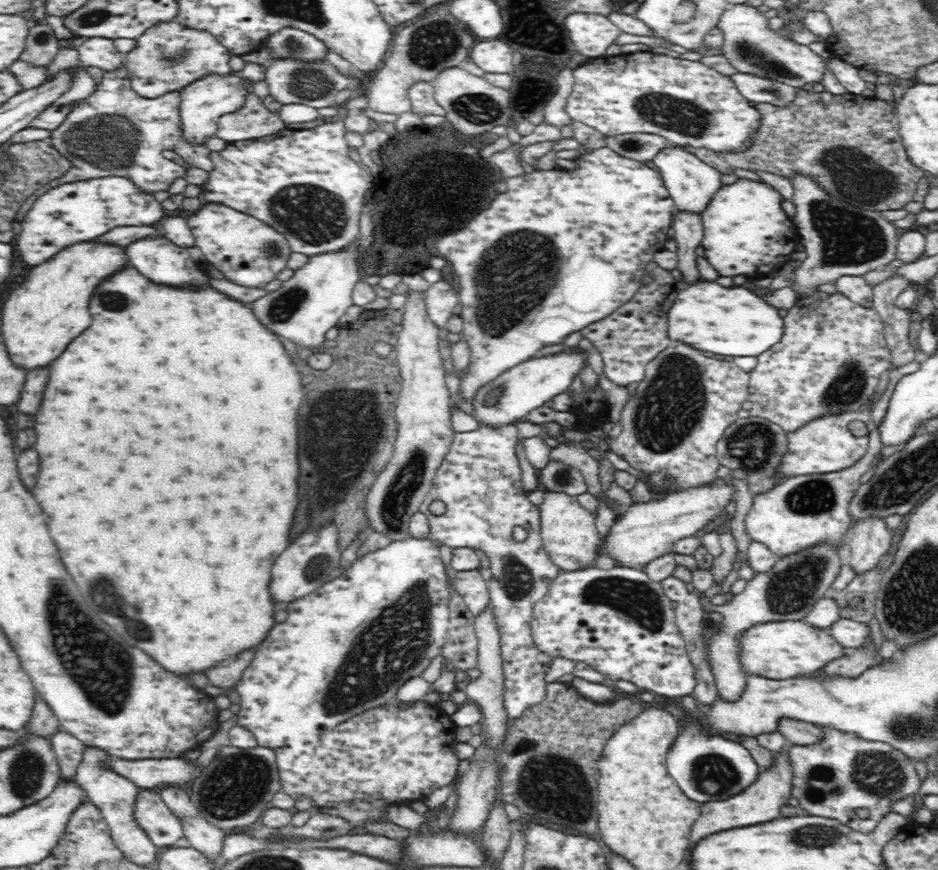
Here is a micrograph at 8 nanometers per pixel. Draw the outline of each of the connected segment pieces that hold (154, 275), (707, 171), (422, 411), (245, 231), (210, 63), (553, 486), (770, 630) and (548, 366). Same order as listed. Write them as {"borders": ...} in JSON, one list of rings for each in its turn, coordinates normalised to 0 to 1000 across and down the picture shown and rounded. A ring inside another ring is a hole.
{"borders":[[[[156,271],[151,276],[143,276],[136,280],[136,293],[139,293],[139,306],[145,308],[151,317],[162,322],[164,326],[175,326],[175,329],[186,329],[186,331],[219,331],[223,329],[222,317],[208,302],[198,285],[188,283],[177,271]]],[[[716,166],[704,172],[695,186],[699,189],[699,195],[706,201],[707,211],[711,216],[713,228],[717,230],[721,243],[747,247],[759,230],[761,222],[771,213],[768,208],[769,198],[748,186],[738,171],[729,168]]],[[[437,333],[431,349],[431,377],[426,377],[424,394],[421,398],[428,418],[430,440],[429,451],[425,452],[424,464],[421,464],[421,485],[423,497],[421,498],[420,526],[417,526],[405,543],[404,548],[399,553],[398,560],[393,563],[389,575],[388,590],[390,590],[391,605],[394,609],[407,611],[417,622],[432,620],[438,616],[435,607],[435,599],[447,586],[455,566],[461,561],[463,548],[467,537],[480,520],[480,511],[483,507],[483,494],[479,483],[480,451],[474,440],[474,425],[471,421],[468,405],[469,384],[468,378],[458,369],[455,354],[453,353],[453,340],[448,336]]],[[[216,233],[213,241],[209,241],[199,252],[200,260],[208,274],[208,283],[211,283],[217,292],[220,302],[227,303],[240,320],[256,329],[264,331],[280,331],[294,320],[294,316],[306,307],[308,294],[312,291],[306,283],[306,276],[301,269],[285,260],[269,248],[258,246],[248,239],[238,237],[238,234]]],[[[190,23],[173,24],[165,29],[160,29],[146,45],[139,60],[132,62],[133,80],[136,94],[144,108],[150,113],[164,114],[177,107],[194,103],[217,90],[217,87],[242,87],[245,86],[247,78],[243,70],[247,67],[245,59],[232,48],[228,38],[224,38],[220,32],[200,31],[200,29],[190,26]]],[[[586,530],[574,540],[576,554],[587,566],[599,566],[606,570],[616,570],[625,566],[626,556],[617,540],[595,530]]],[[[812,714],[795,722],[787,731],[786,754],[795,776],[836,782],[855,774],[870,772],[891,755],[901,753],[900,745],[883,725],[855,714]]],[[[606,400],[590,409],[578,411],[571,409],[560,414],[558,417],[538,425],[531,434],[518,441],[509,452],[509,455],[505,455],[503,479],[509,483],[511,489],[532,491],[538,487],[550,487],[550,485],[559,483],[569,469],[578,467],[580,462],[588,460],[599,451],[606,451],[618,425],[626,420],[626,415],[625,403],[620,402],[620,405],[611,407],[611,405],[607,405]]]]}

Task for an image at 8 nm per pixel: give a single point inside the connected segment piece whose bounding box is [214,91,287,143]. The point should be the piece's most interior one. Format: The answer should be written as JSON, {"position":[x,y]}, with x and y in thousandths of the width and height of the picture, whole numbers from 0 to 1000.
{"position":[269,138]}

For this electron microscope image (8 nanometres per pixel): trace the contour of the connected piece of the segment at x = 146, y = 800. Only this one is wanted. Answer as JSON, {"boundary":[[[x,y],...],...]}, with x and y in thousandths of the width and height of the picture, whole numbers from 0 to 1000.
{"boundary":[[[147,908],[144,943],[162,969],[168,972],[186,972],[196,962],[195,944],[179,929],[168,908]]]}

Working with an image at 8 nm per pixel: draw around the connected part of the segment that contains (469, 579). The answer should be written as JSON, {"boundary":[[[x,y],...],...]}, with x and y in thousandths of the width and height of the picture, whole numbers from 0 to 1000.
{"boundary":[[[511,654],[503,656],[487,656],[485,676],[488,685],[497,693],[499,701],[507,708],[521,697],[522,683],[519,668],[516,667]]]}

